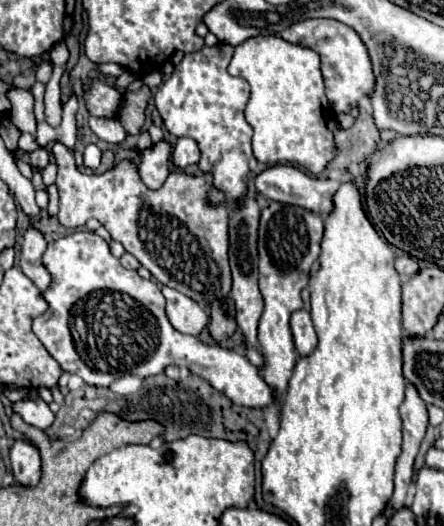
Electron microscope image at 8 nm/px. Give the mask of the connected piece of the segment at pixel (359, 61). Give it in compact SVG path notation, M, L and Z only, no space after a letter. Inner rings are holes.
M306 19L306 21L294 23L292 27L284 29L278 35L290 43L310 47L320 55L326 95L328 95L328 101L336 113L348 113L358 103L358 99L362 95L368 95L372 91L374 75L372 75L368 51L364 47L364 43L360 41L360 37L356 35L356 31L352 31L348 25L334 21L334 19ZM314 29L334 29L334 33L332 33L332 37L316 39Z

